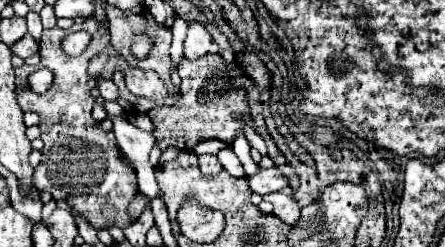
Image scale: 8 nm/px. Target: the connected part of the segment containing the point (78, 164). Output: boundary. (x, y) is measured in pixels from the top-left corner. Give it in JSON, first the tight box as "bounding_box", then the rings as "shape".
{"bounding_box":[16,16,168,230],"shape":[[[94,16],[86,18],[86,22],[80,24],[80,26],[92,34],[92,42],[90,42],[90,46],[88,46],[80,56],[76,56],[76,58],[64,56],[64,54],[60,52],[60,40],[62,40],[62,36],[68,34],[66,30],[62,30],[62,28],[50,28],[50,30],[44,30],[44,32],[42,32],[42,38],[40,38],[40,64],[38,64],[38,68],[50,68],[50,70],[54,72],[52,88],[50,88],[46,94],[34,94],[34,92],[28,88],[26,78],[28,78],[28,74],[30,74],[30,70],[36,70],[36,66],[30,68],[30,66],[24,64],[24,66],[16,68],[16,94],[18,94],[18,104],[20,104],[22,110],[32,110],[32,112],[36,112],[36,114],[40,116],[38,126],[40,126],[40,130],[42,130],[42,140],[44,140],[42,162],[34,168],[34,184],[36,184],[36,188],[38,188],[40,192],[44,192],[44,190],[46,190],[46,192],[64,192],[64,196],[68,196],[68,198],[66,198],[68,206],[70,206],[74,212],[78,212],[78,216],[86,218],[96,230],[104,230],[104,228],[108,226],[104,220],[100,220],[100,206],[106,204],[106,202],[112,202],[112,204],[116,204],[116,208],[118,208],[116,224],[118,224],[120,228],[128,228],[128,226],[132,224],[130,214],[128,214],[128,206],[130,206],[130,202],[132,202],[132,200],[136,198],[136,194],[138,194],[136,172],[124,162],[124,158],[122,158],[122,154],[120,154],[120,150],[118,150],[114,132],[104,132],[104,130],[100,128],[100,122],[96,122],[96,120],[92,118],[92,114],[90,114],[90,112],[92,112],[90,106],[94,106],[92,90],[98,88],[98,78],[88,78],[88,76],[86,76],[86,66],[88,66],[88,60],[90,60],[94,54],[98,54],[98,52],[108,52],[108,54],[110,54],[110,68],[104,68],[104,72],[102,72],[100,78],[112,80],[112,74],[114,74],[116,70],[122,70],[122,72],[126,74],[126,84],[134,84],[134,94],[136,94],[136,96],[144,96],[144,98],[150,98],[150,100],[156,100],[156,102],[168,98],[168,90],[166,90],[164,82],[158,78],[158,74],[156,74],[154,70],[142,70],[142,68],[130,66],[130,64],[118,54],[118,50],[112,46],[108,28],[106,28],[102,22],[98,22]]]}

